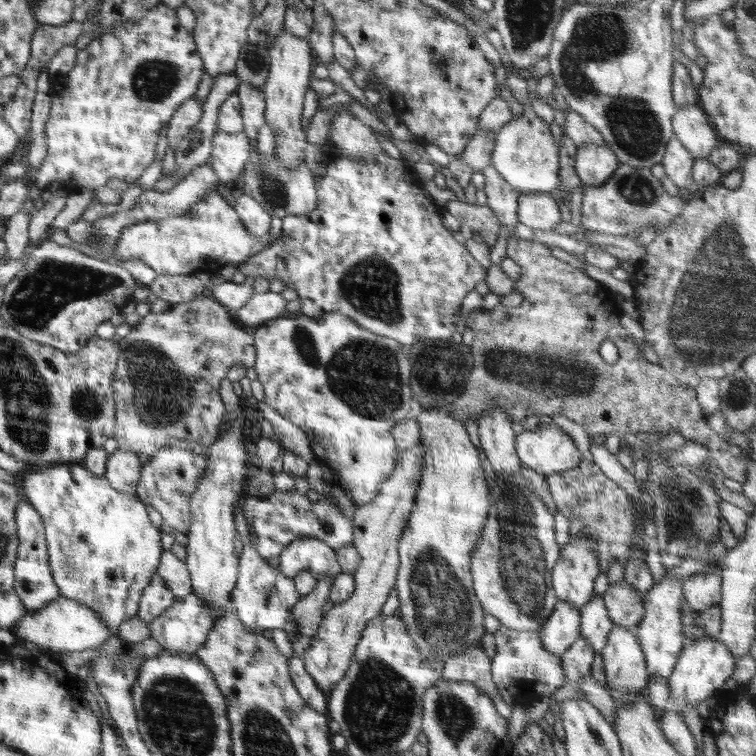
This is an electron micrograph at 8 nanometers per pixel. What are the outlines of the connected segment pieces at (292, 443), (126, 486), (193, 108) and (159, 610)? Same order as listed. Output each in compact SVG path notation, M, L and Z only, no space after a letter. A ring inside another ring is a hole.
M258 402L258 410L264 419L270 421L276 429L277 441L284 448L284 451L294 452L294 454L302 457L308 465L315 462L315 456L310 448L306 433L300 427L283 418L276 410L266 406L264 402Z
M116 449L107 458L103 476L118 492L135 495L142 467L139 455L131 450Z
M196 95L184 102L184 104L181 104L169 120L167 144L172 146L174 150L184 141L185 136L191 132L191 129L202 116L203 108L201 106L203 104L195 97Z
M156 572L141 594L136 615L144 624L149 625L156 616L161 616L176 600L172 591L165 585L164 579Z

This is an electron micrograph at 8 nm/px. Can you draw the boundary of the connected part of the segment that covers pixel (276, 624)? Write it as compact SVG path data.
M242 501L235 506L235 534L242 540L242 554L239 556L238 578L231 595L231 611L240 619L248 632L261 633L264 630L281 629L291 615L291 608L302 598L295 591L293 577L284 576L277 568L270 566L267 559L260 557L250 544L249 528L243 513Z

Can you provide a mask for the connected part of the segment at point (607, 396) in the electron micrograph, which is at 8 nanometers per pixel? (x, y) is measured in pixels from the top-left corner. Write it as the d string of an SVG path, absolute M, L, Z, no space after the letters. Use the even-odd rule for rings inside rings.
M512 237L507 240L507 257L511 258L516 265L520 267L520 279L514 281L514 291L517 290L523 296L523 302L514 309L509 308L495 308L490 311L473 311L469 316L467 321L468 327L474 333L474 342L472 344L472 356L473 356L473 366L470 371L469 379L466 383L466 387L461 393L461 397L456 400L456 404L452 404L450 408L450 413L454 414L454 419L460 421L462 424L466 425L469 421L478 422L480 419L480 414L484 413L486 409L490 407L502 407L502 409L510 413L512 421L518 425L524 418L528 416L545 415L552 417L554 414L560 414L566 417L570 421L580 424L587 431L588 436L594 436L594 434L603 434L608 436L610 434L615 434L620 439L622 439L626 434L635 434L637 432L648 432L652 434L672 433L680 432L687 440L694 440L695 442L700 442L706 446L711 452L711 457L716 460L718 468L724 472L725 476L736 480L736 482L741 482L744 484L747 479L746 472L748 472L747 458L742 452L742 449L734 444L728 443L728 441L720 438L718 433L714 431L708 424L707 420L703 417L701 413L701 407L697 400L697 394L695 389L690 388L688 385L682 384L677 378L674 378L666 369L660 365L655 365L646 359L646 357L640 355L640 350L634 340L634 337L628 332L624 331L619 323L619 320L623 313L621 312L620 306L613 301L613 295L608 289L602 287L598 282L595 282L590 278L584 270L578 270L576 267L572 267L566 262L556 259L551 254L550 249L547 245L541 242L536 242L534 240L521 239L520 237ZM609 340L618 347L618 361L613 364L608 364L600 356L599 349L602 342Z

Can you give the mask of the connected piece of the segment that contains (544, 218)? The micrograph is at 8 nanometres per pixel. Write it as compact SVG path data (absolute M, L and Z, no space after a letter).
M528 192L517 198L518 222L538 230L554 230L561 222L561 212L556 196L546 192Z

